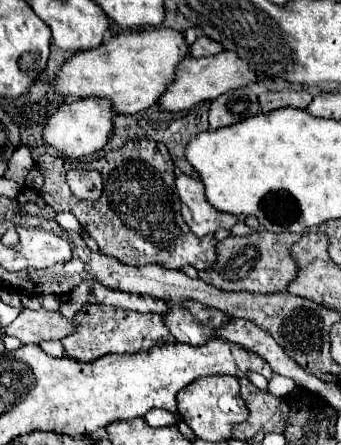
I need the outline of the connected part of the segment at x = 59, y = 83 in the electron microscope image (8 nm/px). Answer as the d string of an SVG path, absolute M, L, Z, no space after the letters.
M156 27L112 35L100 47L70 57L56 73L56 91L70 97L108 97L120 115L138 113L160 101L176 79L176 67L186 59L190 47L184 33Z

